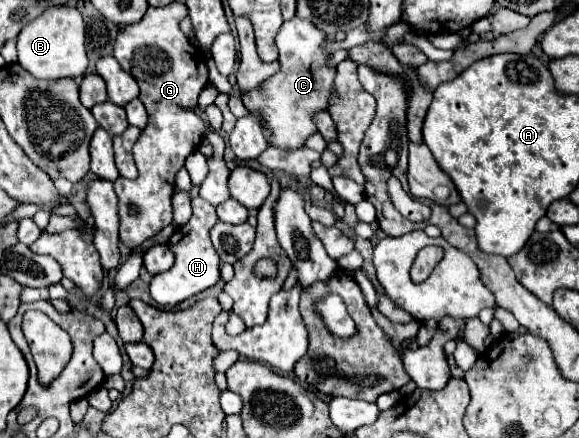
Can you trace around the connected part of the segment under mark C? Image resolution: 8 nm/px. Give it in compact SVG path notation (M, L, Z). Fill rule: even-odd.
M290 19L280 27L276 45L280 49L282 69L265 80L258 89L246 91L242 101L250 113L266 121L270 129L270 145L282 149L298 149L316 131L312 113L328 107L332 81L336 71L326 67L328 53L322 51L326 35L318 31L308 19Z

